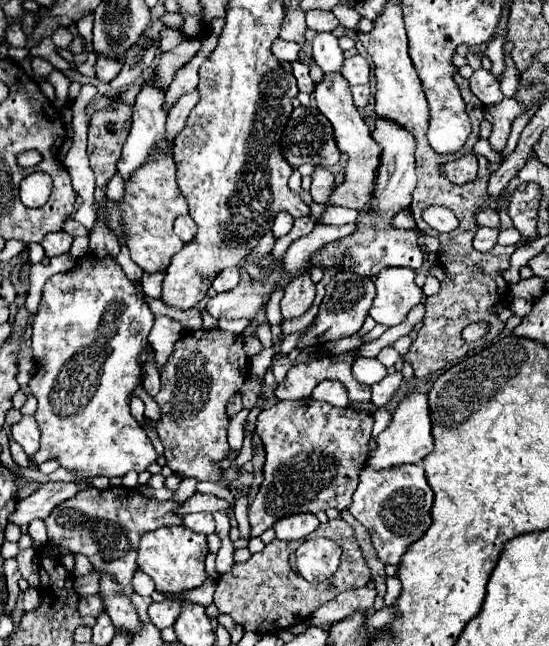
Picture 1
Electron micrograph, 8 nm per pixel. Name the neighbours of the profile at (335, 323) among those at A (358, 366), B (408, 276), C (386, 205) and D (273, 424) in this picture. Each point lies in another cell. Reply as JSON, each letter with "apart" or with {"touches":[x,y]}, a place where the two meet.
{"A":"apart","B":{"touches":[373,297]},"C":{"touches":[356,274]},"D":"apart"}

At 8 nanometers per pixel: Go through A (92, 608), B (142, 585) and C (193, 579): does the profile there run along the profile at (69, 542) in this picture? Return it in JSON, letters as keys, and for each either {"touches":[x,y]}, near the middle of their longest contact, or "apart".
{"A":{"touches":[89,595]},"B":{"touches":[133,575]},"C":{"touches":[148,532]}}

